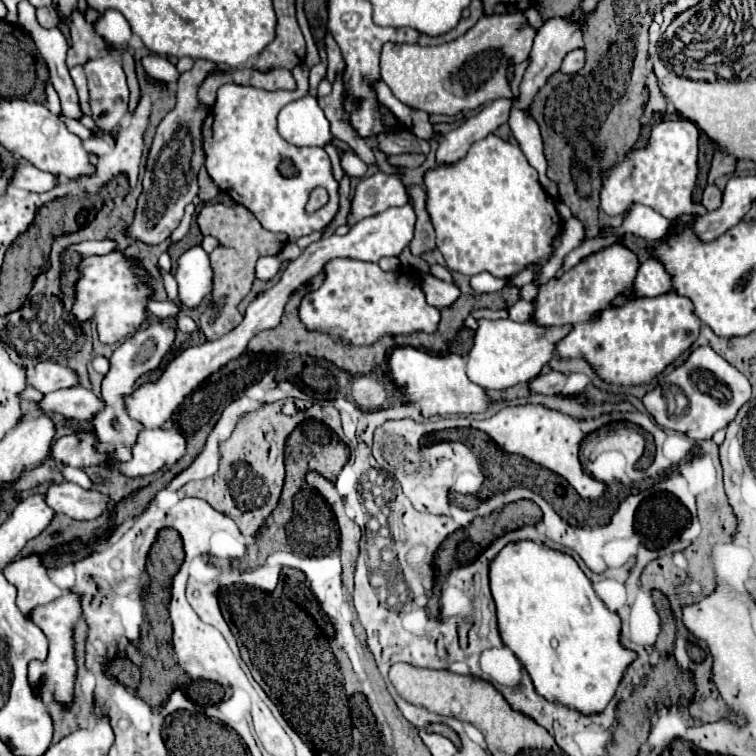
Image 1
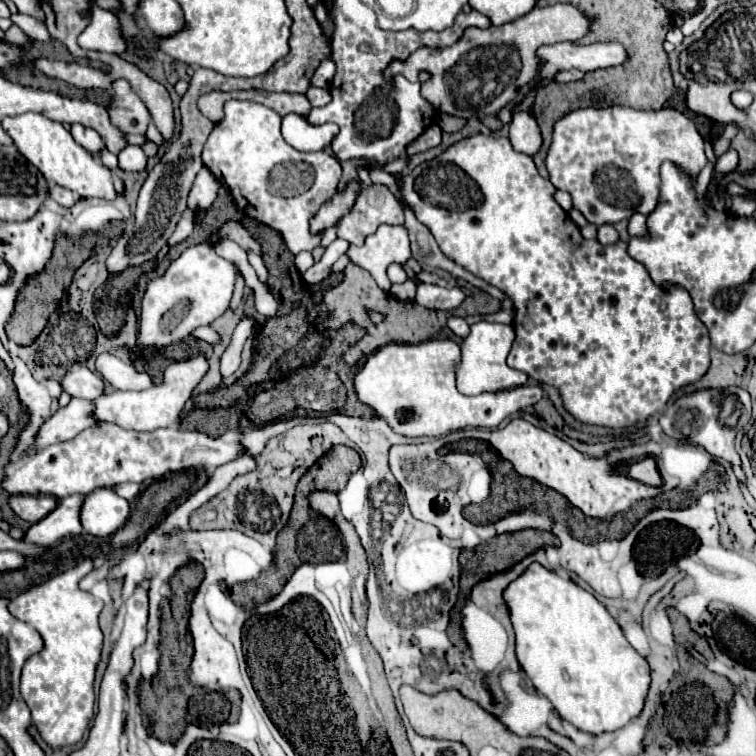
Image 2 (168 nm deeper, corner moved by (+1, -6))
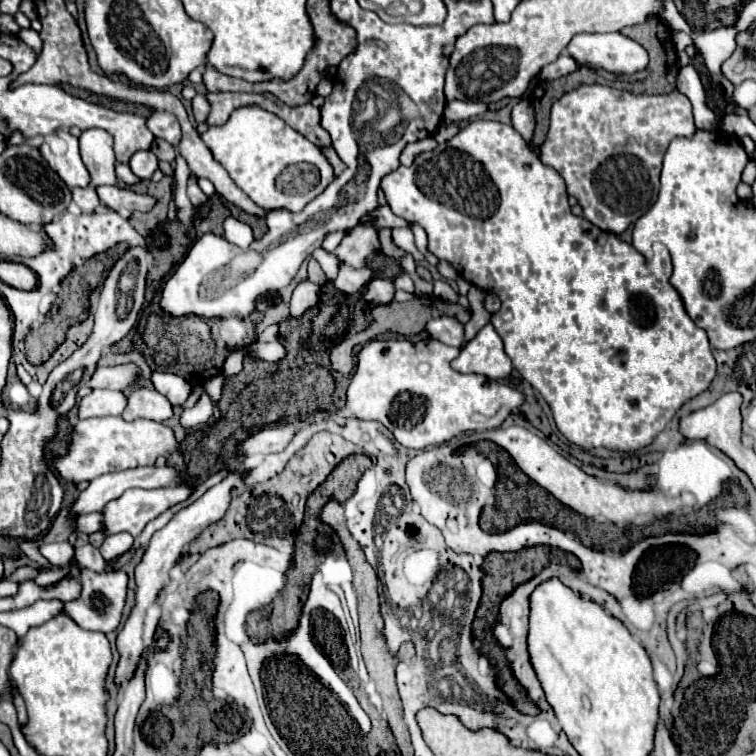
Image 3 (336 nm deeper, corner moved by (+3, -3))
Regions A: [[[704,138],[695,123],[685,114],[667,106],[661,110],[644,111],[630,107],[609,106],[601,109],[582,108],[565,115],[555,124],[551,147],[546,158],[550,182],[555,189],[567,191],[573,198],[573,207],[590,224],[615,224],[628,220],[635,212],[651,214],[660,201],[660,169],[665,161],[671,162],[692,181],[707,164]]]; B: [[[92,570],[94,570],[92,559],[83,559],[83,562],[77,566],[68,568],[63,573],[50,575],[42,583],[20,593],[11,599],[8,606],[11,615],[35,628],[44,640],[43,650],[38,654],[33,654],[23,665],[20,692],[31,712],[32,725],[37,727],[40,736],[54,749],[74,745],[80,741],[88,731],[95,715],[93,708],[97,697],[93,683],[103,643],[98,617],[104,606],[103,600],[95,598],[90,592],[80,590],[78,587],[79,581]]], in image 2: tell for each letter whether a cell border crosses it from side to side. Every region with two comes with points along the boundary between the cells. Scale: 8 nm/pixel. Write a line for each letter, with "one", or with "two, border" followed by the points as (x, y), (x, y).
A: one
B: one

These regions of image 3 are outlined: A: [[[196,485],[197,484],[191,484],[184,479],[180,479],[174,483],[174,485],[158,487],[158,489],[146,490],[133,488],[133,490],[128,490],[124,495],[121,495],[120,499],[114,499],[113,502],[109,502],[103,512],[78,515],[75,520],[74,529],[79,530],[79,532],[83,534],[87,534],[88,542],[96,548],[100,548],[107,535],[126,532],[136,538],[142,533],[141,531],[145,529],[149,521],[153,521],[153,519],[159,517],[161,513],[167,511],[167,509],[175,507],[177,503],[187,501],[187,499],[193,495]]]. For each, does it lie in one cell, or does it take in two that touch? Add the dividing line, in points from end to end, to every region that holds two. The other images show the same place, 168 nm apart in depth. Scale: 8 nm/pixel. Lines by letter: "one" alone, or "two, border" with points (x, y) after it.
A: two, border (102, 512), (104, 530), (95, 531), (88, 535)

